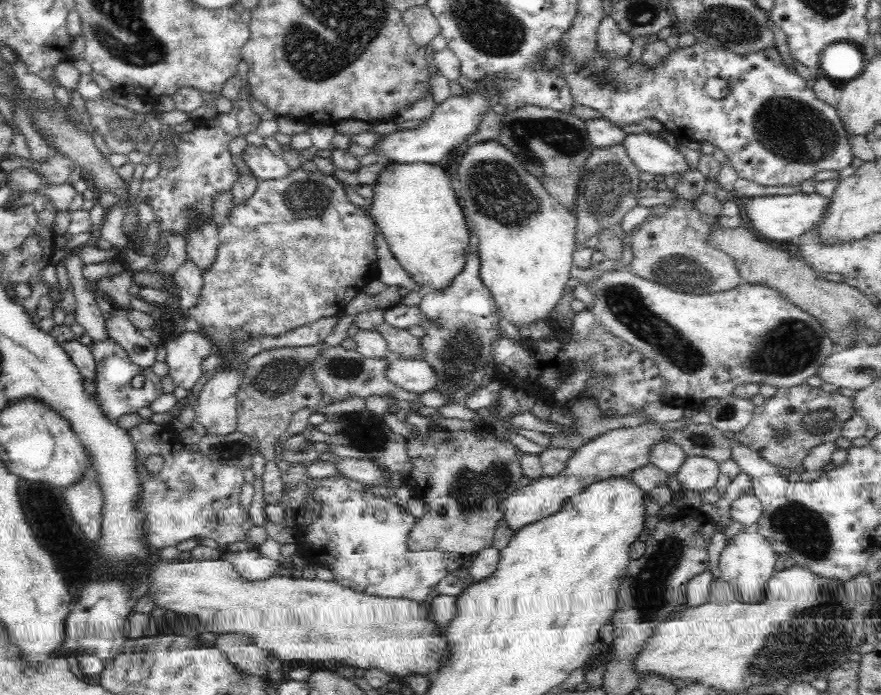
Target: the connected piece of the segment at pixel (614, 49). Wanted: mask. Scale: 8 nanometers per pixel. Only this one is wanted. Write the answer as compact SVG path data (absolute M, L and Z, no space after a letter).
M604 14L596 32L597 48L609 56L626 56L632 48L632 38L622 33L610 14Z

